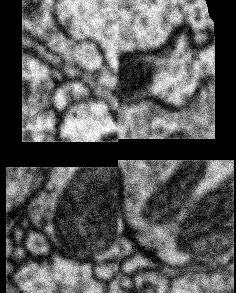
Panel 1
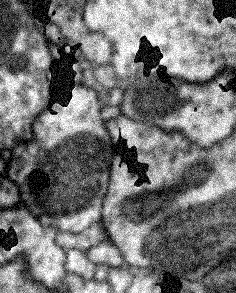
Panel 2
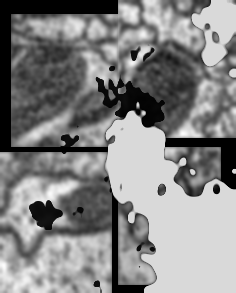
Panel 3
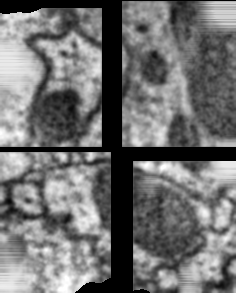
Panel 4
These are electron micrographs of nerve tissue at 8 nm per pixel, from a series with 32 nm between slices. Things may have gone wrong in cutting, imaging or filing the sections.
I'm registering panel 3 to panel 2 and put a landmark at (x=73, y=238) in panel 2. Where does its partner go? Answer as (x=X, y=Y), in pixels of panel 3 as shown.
(x=139, y=38)

